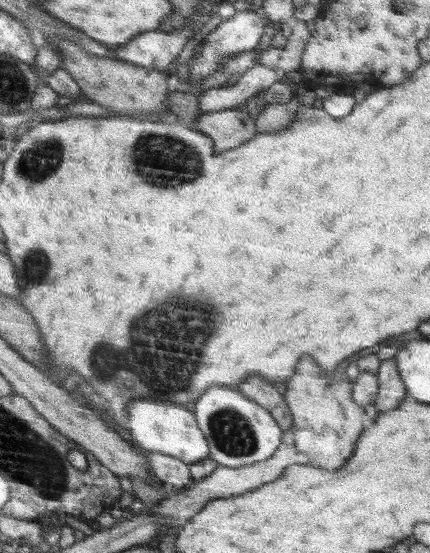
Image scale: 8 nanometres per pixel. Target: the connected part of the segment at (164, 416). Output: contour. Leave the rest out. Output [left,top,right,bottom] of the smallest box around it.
[126,399,212,464]

